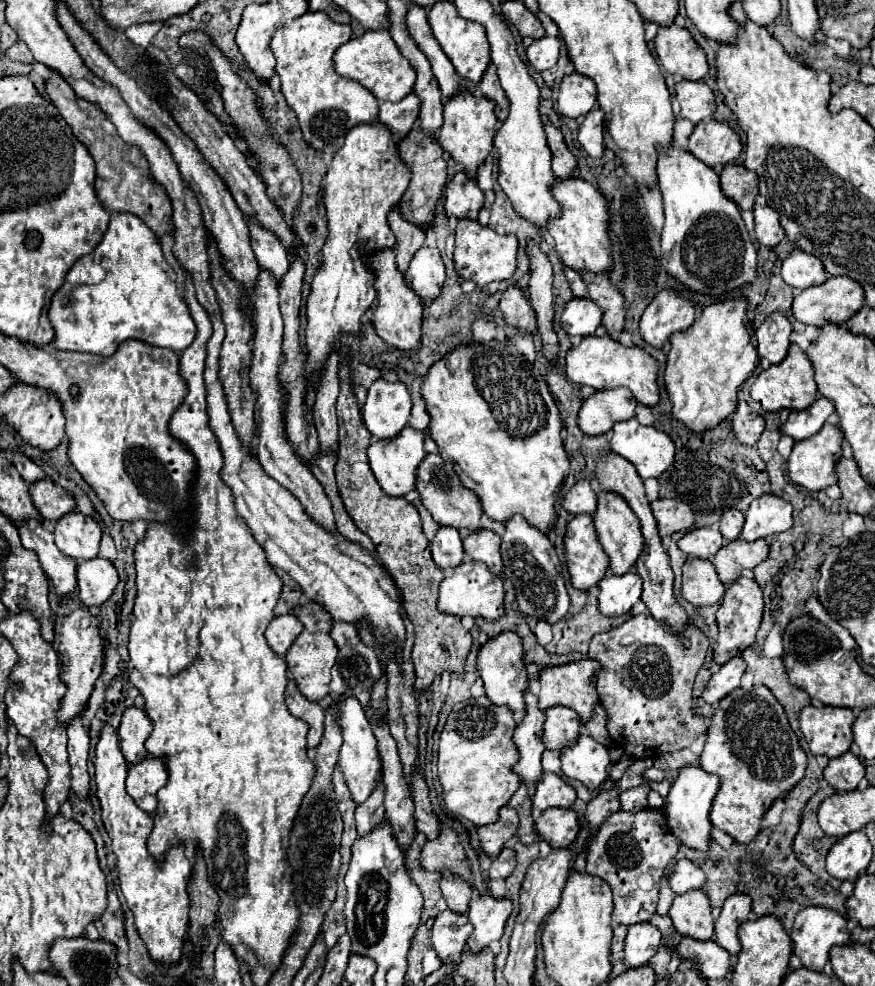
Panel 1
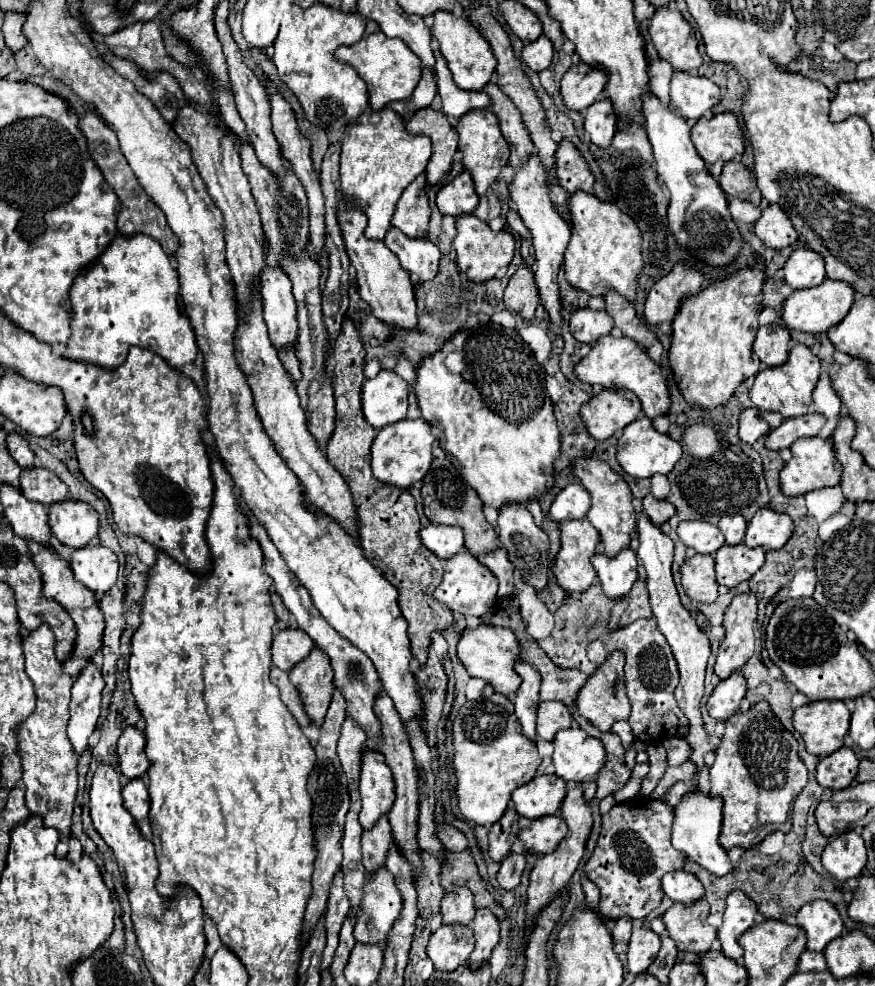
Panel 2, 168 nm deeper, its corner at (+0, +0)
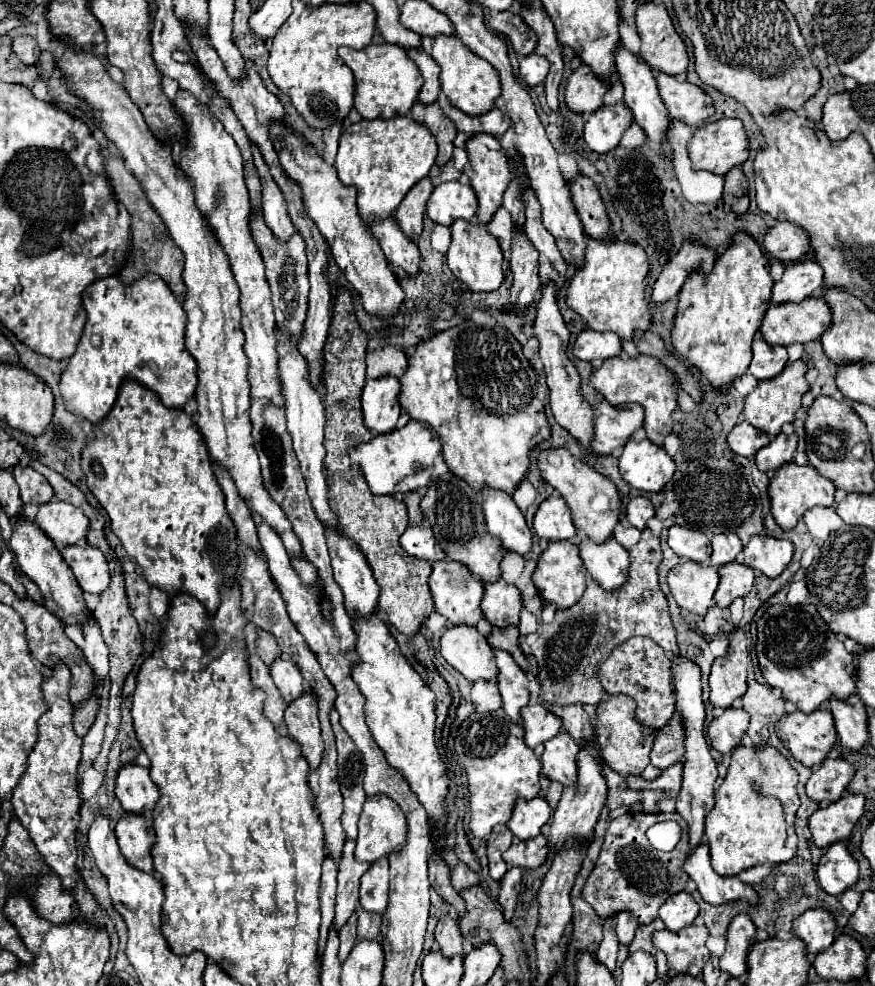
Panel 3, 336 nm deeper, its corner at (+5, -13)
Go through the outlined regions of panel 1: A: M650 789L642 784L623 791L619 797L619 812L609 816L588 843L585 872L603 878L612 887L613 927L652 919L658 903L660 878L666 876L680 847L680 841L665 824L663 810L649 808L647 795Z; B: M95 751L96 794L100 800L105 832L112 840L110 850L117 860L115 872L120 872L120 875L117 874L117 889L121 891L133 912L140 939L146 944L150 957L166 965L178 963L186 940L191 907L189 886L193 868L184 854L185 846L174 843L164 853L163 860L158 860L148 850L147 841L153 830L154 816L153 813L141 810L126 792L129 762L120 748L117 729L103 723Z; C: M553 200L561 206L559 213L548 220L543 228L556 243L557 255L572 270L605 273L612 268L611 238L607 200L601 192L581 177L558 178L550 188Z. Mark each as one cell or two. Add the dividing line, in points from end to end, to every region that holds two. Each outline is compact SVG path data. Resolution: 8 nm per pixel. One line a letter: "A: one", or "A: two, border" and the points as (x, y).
A: two, border (648, 808), (637, 812), (621, 809)
B: one
C: one

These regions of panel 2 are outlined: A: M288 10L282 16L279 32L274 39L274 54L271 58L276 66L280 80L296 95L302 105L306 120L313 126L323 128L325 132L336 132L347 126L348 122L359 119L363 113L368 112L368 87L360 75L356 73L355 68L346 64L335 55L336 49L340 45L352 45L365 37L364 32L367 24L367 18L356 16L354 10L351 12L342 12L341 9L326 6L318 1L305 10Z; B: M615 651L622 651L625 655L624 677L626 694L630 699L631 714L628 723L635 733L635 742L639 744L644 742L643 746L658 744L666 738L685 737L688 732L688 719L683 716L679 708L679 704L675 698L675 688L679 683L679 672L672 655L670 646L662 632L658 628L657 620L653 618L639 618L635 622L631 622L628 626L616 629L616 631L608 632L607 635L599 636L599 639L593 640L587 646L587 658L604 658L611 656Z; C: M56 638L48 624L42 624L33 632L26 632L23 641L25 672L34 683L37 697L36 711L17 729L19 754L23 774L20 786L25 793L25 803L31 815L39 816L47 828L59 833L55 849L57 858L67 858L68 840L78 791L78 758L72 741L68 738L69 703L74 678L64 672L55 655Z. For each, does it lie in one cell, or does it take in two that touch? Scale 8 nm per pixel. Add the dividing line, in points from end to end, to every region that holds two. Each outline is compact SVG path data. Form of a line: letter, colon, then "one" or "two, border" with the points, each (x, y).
A: one
B: one
C: one

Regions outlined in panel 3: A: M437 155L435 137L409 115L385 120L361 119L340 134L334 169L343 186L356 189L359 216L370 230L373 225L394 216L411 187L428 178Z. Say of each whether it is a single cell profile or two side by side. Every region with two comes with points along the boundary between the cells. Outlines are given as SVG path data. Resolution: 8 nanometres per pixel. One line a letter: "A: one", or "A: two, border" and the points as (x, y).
A: one

